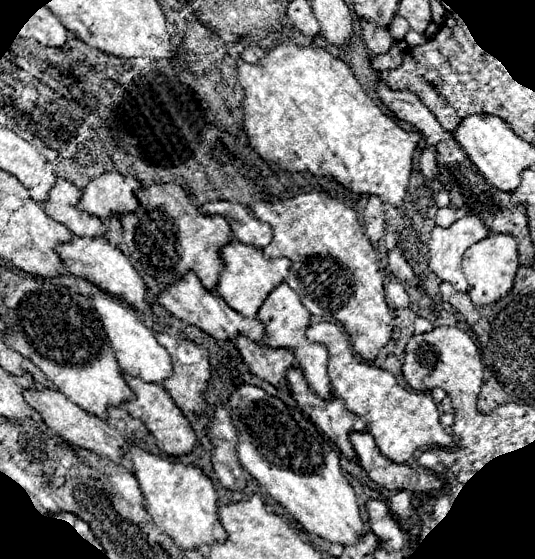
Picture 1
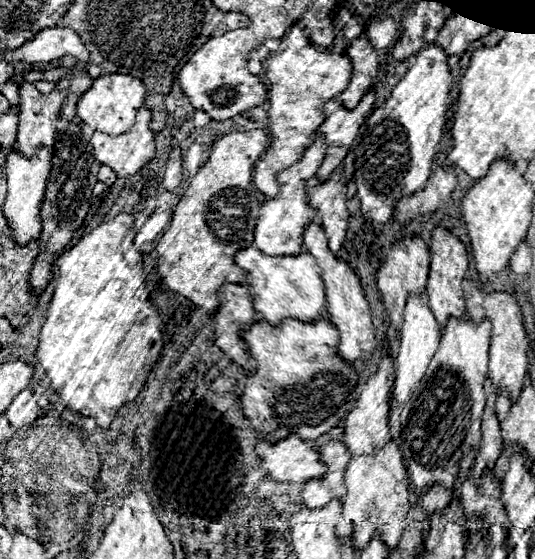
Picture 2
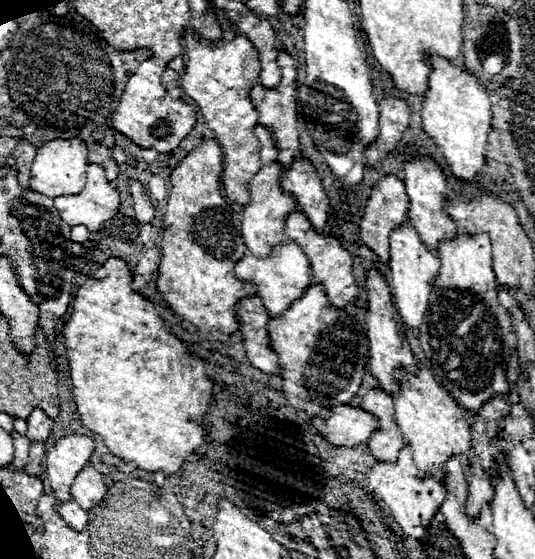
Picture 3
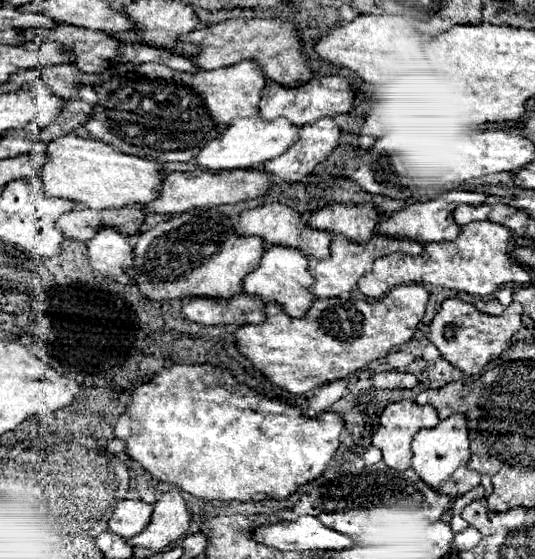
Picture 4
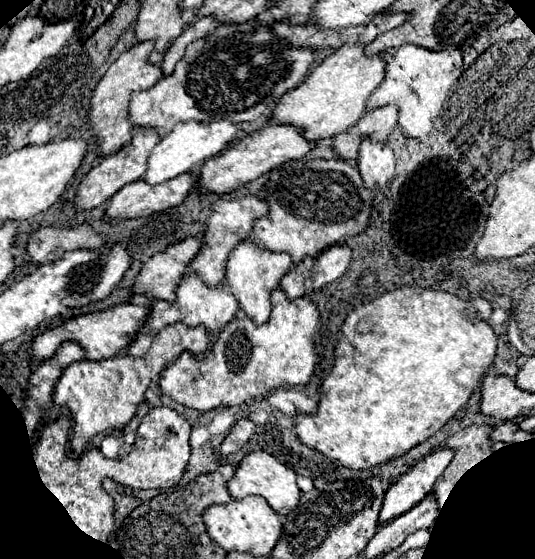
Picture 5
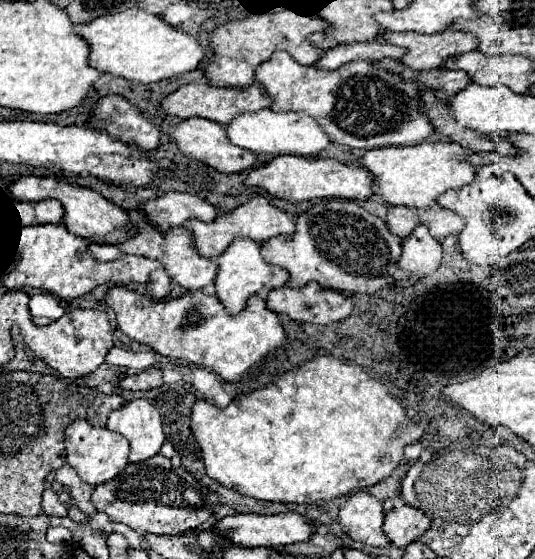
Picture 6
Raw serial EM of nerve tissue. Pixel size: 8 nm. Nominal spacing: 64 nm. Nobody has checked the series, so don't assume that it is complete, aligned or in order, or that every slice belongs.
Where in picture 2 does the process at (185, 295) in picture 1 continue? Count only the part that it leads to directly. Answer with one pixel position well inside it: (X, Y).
(349, 313)

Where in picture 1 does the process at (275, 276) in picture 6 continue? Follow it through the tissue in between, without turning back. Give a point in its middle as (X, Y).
(248, 278)

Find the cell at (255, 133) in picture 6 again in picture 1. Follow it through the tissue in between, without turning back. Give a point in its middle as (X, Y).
(139, 353)

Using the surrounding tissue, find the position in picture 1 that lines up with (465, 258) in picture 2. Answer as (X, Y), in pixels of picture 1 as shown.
(170, 453)

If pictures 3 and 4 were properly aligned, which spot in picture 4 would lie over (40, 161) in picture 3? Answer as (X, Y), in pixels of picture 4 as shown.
(451, 464)

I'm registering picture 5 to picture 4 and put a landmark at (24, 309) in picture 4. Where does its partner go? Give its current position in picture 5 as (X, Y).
(474, 158)

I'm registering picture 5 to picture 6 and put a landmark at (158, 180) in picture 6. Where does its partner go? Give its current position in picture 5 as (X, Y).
(123, 265)

